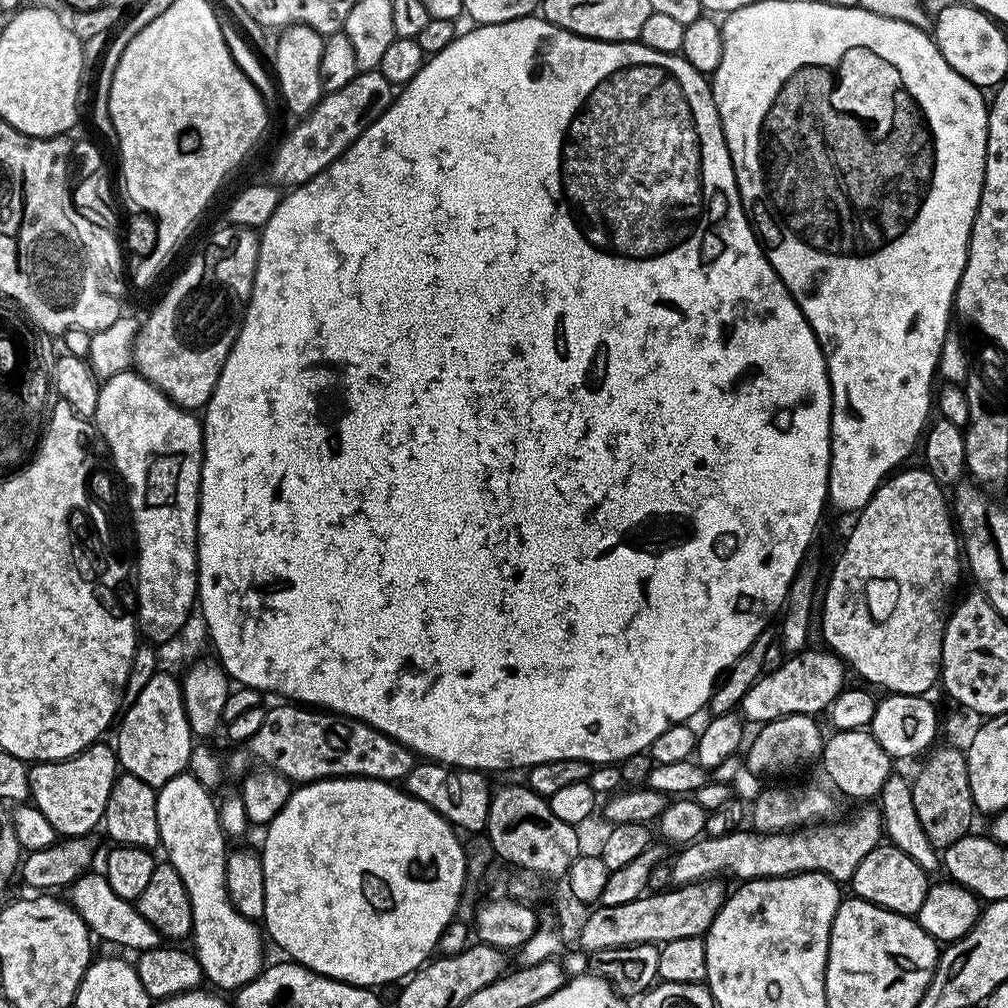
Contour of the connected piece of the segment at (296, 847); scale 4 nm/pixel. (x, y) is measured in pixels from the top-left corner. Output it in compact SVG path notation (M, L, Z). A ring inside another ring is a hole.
M334 776L330 780L301 783L293 787L286 806L278 810L265 832L268 833L264 836L262 859L266 910L262 928L267 939L271 943L273 940L289 961L311 972L371 989L376 984L403 981L428 963L445 930L456 919L467 872L461 837L442 814L395 783L367 780L364 776ZM394 816L426 816L430 820L426 822L430 836L436 838L434 848L428 854L396 856Z

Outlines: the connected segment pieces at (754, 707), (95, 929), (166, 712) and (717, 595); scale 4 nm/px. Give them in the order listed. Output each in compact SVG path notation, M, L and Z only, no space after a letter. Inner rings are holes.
M821 648L805 649L787 657L778 670L765 673L760 680L747 691L740 704L740 712L745 721L755 724L772 722L784 715L819 715L827 711L837 694L846 686L846 666L834 652Z
M104 874L92 875L80 876L70 885L70 893L72 892L70 903L80 913L89 933L96 938L101 936L102 939L109 940L110 943L117 944L120 948L133 948L133 953L136 954L161 947L160 932L154 930L154 926L150 926L150 922L146 922L146 918L142 918L135 903L131 900L123 900L114 894L110 888L110 882Z
M158 670L142 688L138 698L127 705L121 715L114 739L117 763L121 769L134 774L152 788L160 789L162 785L176 776L183 775L188 767L192 753L194 737L189 730L186 718L184 693L181 681Z
M533 14L533 15L530 15L530 16L523 16L523 17L522 17L522 18L518 18L518 19L517 19L517 20L511 20L511 21L510 21L510 22L502 22L502 23L501 23L501 24L481 24L481 25L479 25L479 26L472 26L472 27L469 27L469 29L470 29L470 30L469 30L469 32L464 32L464 33L462 33L462 34L461 34L461 36L460 36L460 37L458 37L458 38L457 38L457 40L452 40L452 41L450 41L450 42L449 42L449 44L448 44L448 45L446 45L446 46L445 46L445 48L444 48L444 49L442 49L442 50L441 50L441 52L436 52L436 53L434 53L434 54L433 54L433 56L432 56L432 53L431 53L431 55L429 55L429 56L428 56L428 57L427 57L427 59L425 59L425 61L424 61L424 65L423 65L423 66L422 66L422 70L418 70L418 74L414 74L414 78L413 78L413 79L412 79L412 80L411 80L411 82L409 82L409 83L408 83L408 84L406 84L406 85L403 85L403 87L401 87L401 88L400 88L400 89L399 89L399 91L397 91L397 92L396 92L396 93L395 93L395 96L394 96L394 99L393 99L393 102L392 102L392 104L391 104L391 105L390 105L390 106L389 106L389 108L385 108L385 109L384 109L384 111L383 111L383 112L381 112L381 113L380 113L380 115L379 115L379 116L377 116L377 117L376 117L376 120L375 120L375 121L374 121L374 122L373 122L373 124L372 124L372 125L371 125L371 126L370 126L370 127L368 127L368 129L366 129L366 131L364 131L364 133L363 133L363 134L362 134L362 135L361 135L361 136L359 136L359 138L358 138L358 139L356 139L356 141L354 141L354 143L352 143L352 145L350 145L350 147L348 147L348 149L346 149L346 151L344 151L344 152L343 152L343 153L342 153L342 154L341 154L341 155L340 155L340 157L338 157L338 158L337 158L337 159L336 159L336 160L335 160L335 162L334 162L334 163L333 163L333 164L331 164L331 165L330 165L330 166L329 166L329 167L328 167L328 168L327 168L327 169L326 169L326 170L322 170L322 171L321 171L321 172L319 172L319 174L318 174L318 175L316 175L316 176L315 176L315 177L314 177L314 178L310 178L310 179L309 179L309 180L307 180L307 181L306 181L306 183L305 183L305 184L301 184L301 185L299 185L299 186L296 186L296 187L293 187L293 188L292 188L292 189L291 189L291 191L289 191L289 192L292 192L292 193L290 193L290 194L289 194L289 196L288 196L288 193L287 193L287 195L285 195L285 196L284 196L284 197L283 197L283 199L281 199L281 201L280 201L280 205L279 205L279 206L278 206L278 207L277 207L277 208L276 208L276 209L275 209L275 210L274 210L274 214L270 214L270 218L269 218L269 219L268 219L268 221L267 221L267 222L265 222L265 223L264 223L264 227L263 227L263 229L262 229L262 231L261 231L261 232L260 232L260 233L259 233L259 237L260 237L260 249L259 249L259 250L258 250L258 266L257 266L257 267L256 267L256 273L255 273L255 274L254 274L254 286L253 286L253 287L252 287L252 293L251 293L251 294L250 294L250 298L249 298L249 299L248 299L248 306L247 306L247 308L245 308L245 309L244 309L244 318L243 318L243 321L242 321L242 323L241 323L241 326L240 326L240 332L239 332L239 334L238 334L238 335L237 335L237 336L236 336L236 341L235 341L235 342L234 342L234 346L233 346L233 347L232 347L232 349L231 349L231 350L230 350L230 354L229 354L229 355L228 355L228 357L227 357L227 358L226 358L226 362L225 362L225 363L224 363L224 365L223 365L223 366L222 366L222 374L218 374L218 382L217 382L217 383L216 383L216 388L215 388L215 390L214 390L214 391L212 391L212 397L210 397L210 399L209 399L209 400L208 400L208 402L207 402L207 405L206 405L206 407L205 407L205 408L204 408L204 409L203 409L203 412L202 412L202 427L203 427L203 430L204 430L204 461L203 461L203 462L202 462L202 470L201 470L201 471L200 471L200 509L199 509L199 510L198 510L198 518L197 518L197 519L196 519L196 575L197 575L197 577L198 577L198 609L199 609L199 610L200 610L200 612L201 612L201 614L202 614L202 615L203 615L203 616L204 616L204 618L205 618L205 626L206 626L206 628L207 628L207 639L208 639L208 640L209 640L209 641L210 641L210 644L211 644L211 646L212 646L212 644L213 644L213 646L214 646L214 647L216 647L216 656L217 656L217 657L216 657L216 656L215 656L215 659L216 659L216 660L217 660L217 661L218 661L218 663L219 663L219 665L220 665L220 667L221 667L221 668L223 668L223 669L224 669L224 671L225 671L225 673L227 673L227 675L228 675L228 676L229 676L229 677L231 677L231 679L232 679L232 680L233 680L233 681L235 681L235 683L236 683L236 684L237 684L237 685L240 685L240 686L243 686L243 687L246 687L246 688L256 688L256 689L258 689L258 690L259 690L259 692L261 692L261 693L262 693L262 694L268 694L268 692L281 692L281 694L282 694L282 695L284 695L284 696L281 696L281 697L284 697L284 698L287 698L287 699L288 699L288 700L289 700L289 701L292 701L292 702L299 702L299 703L300 703L300 704L301 704L301 705L304 705L304 706L315 706L315 707L316 707L316 708L317 708L317 709L320 709L320 710L327 710L327 711L329 711L329 712L331 712L331 713L333 713L333 714L335 714L335 715L337 715L337 716L347 716L347 717L348 717L348 719L350 719L350 720L360 720L360 721L362 721L362 723L363 723L363 724L368 724L368 725L370 725L370 726L371 726L371 727L372 727L372 728L373 728L373 729L374 729L374 730L378 730L378 731L379 731L379 732L380 732L380 733L382 733L382 734L383 734L383 735L384 735L384 736L388 736L388 737L390 737L390 738L391 738L391 739L392 739L392 740L397 740L397 742L398 742L398 743L400 743L400 744L404 744L404 745L406 745L406 747L408 747L408 749L410 749L410 751L412 751L412 753L413 753L413 754L415 754L415 755L416 755L416 756L417 756L417 757L420 757L420 758L423 758L423 759L424 759L424 760L425 760L425 761L428 761L428 762L439 762L439 763L442 763L442 764L447 764L447 765L449 765L449 766L451 766L451 767L452 767L452 768L453 768L453 769L456 769L456 770L489 770L489 769L488 769L488 768L521 768L521 770L527 770L527 769L529 769L529 768L531 768L531 767L532 767L532 765L533 765L533 764L541 764L541 763L542 763L542 762L554 762L554 761L555 761L555 760L565 760L565 759L566 759L566 758L574 758L574 759L575 759L575 760L584 760L584 761L586 761L586 762L587 762L587 763L588 763L588 764L590 764L590 765L593 765L593 766L599 766L599 765L602 765L602 764L616 764L616 763L617 763L617 762L621 762L621 761L622 761L622 760L624 760L624 759L626 759L626 758L630 758L630 756L631 756L631 755L636 755L636 754L638 754L638 753L639 753L639 752L642 752L642 753L647 753L647 752L648 752L648 751L649 751L649 749L651 749L651 746L652 746L652 743L653 743L653 742L654 742L654 738L658 738L658 734L662 734L662 730L666 730L666 729L667 729L667 728L668 728L668 725L670 725L670 724L678 724L678 723L681 723L681 722L688 722L688 721L691 721L691 720L692 720L692 719L693 719L693 718L692 718L692 717L691 717L691 716L692 716L692 715L694 715L694 714L695 714L695 712L696 712L696 711L698 711L698 710L699 710L699 708L700 708L700 707L702 707L702 706L703 706L703 704L704 704L704 707L705 707L705 705L707 705L707 704L708 704L708 703L709 703L709 701L711 701L711 699L712 699L712 692L713 692L713 690L715 690L715 689L716 689L716 686L717 686L717 683L718 683L718 681L719 681L719 680L720 680L720 679L721 679L721 677L723 677L723 676L724 676L724 675L725 675L725 673L727 673L727 671L728 671L728 669L729 669L729 668L731 668L731 666L732 666L732 664L733 664L733 663L734 663L734 661L735 661L735 660L736 660L736 659L738 659L738 657L739 657L739 656L741 656L741 654L743 654L743 652L745 652L745 651L746 651L746 649L748 649L748 647L749 647L749 646L750 646L750 642L754 642L754 641L755 641L755 640L756 640L756 639L757 639L757 638L758 638L758 634L759 634L759 633L760 633L760 632L762 632L762 631L765 631L765 629L767 629L767 628L768 628L768 627L769 627L769 625L768 625L768 619L770 619L770 618L771 618L771 616L772 616L772 615L774 615L774 614L775 614L775 612L776 612L776 615L777 615L777 613L779 613L779 612L780 612L780 611L781 611L781 609L783 609L783 607L784 607L784 605L785 605L785 603L786 603L786 601L787 601L787 598L788 598L788 588L789 588L789 586L790 586L790 585L792 585L792 580L793 580L793 578L794 578L794 577L796 577L796 571L798 571L798 570L799 570L799 568L800 568L800 566L801 566L801 564L803 564L803 563L805 563L805 560L806 560L806 556L804 556L804 551L806 551L806 550L807 550L807 548L808 548L808 543L810 543L810 542L811 542L811 540L812 540L812 535L814 535L814 534L815 534L815 532L816 532L816 527L818 527L818 526L819 526L819 524L820 524L820 515L822 515L822 514L823 514L823 512L824 512L824 508L825 508L825 509L826 509L826 501L827 501L827 498L828 498L828 467L829 467L829 466L830 466L830 458L831 458L831 457L832 457L832 387L831 387L831 386L830 386L830 385L828 385L828 366L827 366L827 364L825 364L825 362L824 362L824 352L823 352L823 350L822 350L822 349L821 349L821 348L820 348L820 341L819 341L819 340L817 340L817 339L816 339L816 336L815 336L815 334L813 334L813 332L812 332L812 327L811 327L811 326L809 326L809 325L808 325L808 320L807 320L807 318L805 318L805 317L804 317L804 315L803 315L803 314L802 314L802 310L801 310L801 309L800 309L800 307L799 307L799 306L797 306L797 304L796 304L796 299L794 299L794 297L792 297L792 293L791 293L791 292L789 292L789 291L788 291L788 289L787 289L787 288L785 288L785 287L784 287L784 284L783 284L783 282L781 282L781 280L780 280L780 279L779 279L779 278L778 278L778 274L777 274L777 273L776 273L776 271L774 271L774 269L772 269L772 267L771 267L771 266L770 266L770 262L769 262L769 261L768 261L768 258L767 258L767 256L765 256L765 255L764 255L764 249L763 249L763 247L762 247L762 245L761 245L761 243L760 243L760 241L759 241L759 239L758 239L758 237L757 237L757 235L756 235L756 230L755 230L755 228L753 228L753 226L752 226L752 221L751 221L751 220L749 220L749 219L748 219L748 214L747 214L747 212L745 212L745 211L744 211L744 203L743 203L743 202L741 202L741 200L740 200L740 191L739 191L739 190L738 190L738 186L737 186L737 185L736 185L736 175L735 175L735 174L734 174L734 166L733 166L733 165L732 165L732 159L731 159L731 158L730 158L730 150L729 150L729 149L728 149L728 147L727 147L727 146L726 146L726 138L725 138L725 137L724 137L724 131L723 131L723 130L722 130L722 122L721 122L721 121L720 121L720 119L719 119L719 118L718 118L718 110L717 110L717 109L716 109L716 103L715 103L715 102L714 102L714 98L713 98L713 97L712 97L712 86L711 86L711 83L709 83L709 81L708 81L708 80L707 80L707 79L706 79L706 76L705 76L705 73L702 73L702 72L699 72L699 71L698 71L698 70L694 70L694 66L690 66L690 62L686 62L686 61L685 61L685 60L684 60L684 58L683 58L683 55L680 55L680 54L673 54L673 53L671 53L671 52L659 52L659 51L658 51L658 50L650 50L650 49L649 49L649 48L648 48L648 47L646 47L646 46L645 46L645 45L644 45L644 44L641 44L641 43L639 43L639 42L613 42L613 41L611 41L611 40L591 40L591 39L590 39L590 38L589 38L589 37L588 37L588 36L579 36L579 35L578 35L578 34L574 34L574 33L573 33L573 32L568 32L568 31L566 31L566 30L565 30L565 29L564 29L564 28L559 28L559 27L558 27L558 26L554 26L554 25L553 25L553 24L551 24L551 23L550 23L550 22L549 22L549 20L545 20L545 19L543 19L543 18L541 18L541 17L540 17L540 16L539 16L539 15L536 15L536 14Z

